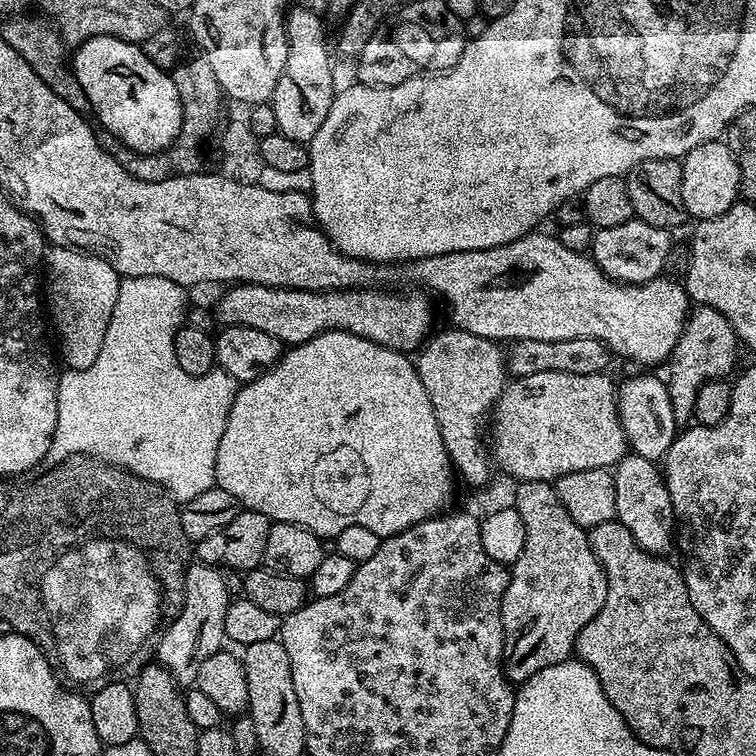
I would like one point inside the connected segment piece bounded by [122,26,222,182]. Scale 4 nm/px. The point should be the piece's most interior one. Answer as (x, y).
(200, 94)

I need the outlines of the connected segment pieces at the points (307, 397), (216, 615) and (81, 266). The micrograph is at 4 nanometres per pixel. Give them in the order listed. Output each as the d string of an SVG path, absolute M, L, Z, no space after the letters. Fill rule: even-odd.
M323 332L306 342L291 345L269 372L262 374L258 378L254 378L248 384L240 384L237 387L236 397L230 406L230 414L226 418L226 430L222 430L222 442L218 442L215 487L226 490L226 494L234 494L234 498L238 498L240 505L247 509L247 511L266 514L269 520L277 524L297 524L321 538L335 538L339 532L346 530L346 526L366 526L366 530L374 530L374 534L378 534L381 538L387 538L398 534L402 530L406 530L410 526L418 526L418 522L441 515L449 507L447 504L452 500L452 480L454 481L452 459L448 456L446 446L442 442L442 434L438 430L438 422L434 418L434 406L430 406L430 397L426 394L426 386L422 386L422 378L418 378L415 363L405 353L395 352L393 348L375 344L373 340L367 340L358 334L350 334L349 332Z
M199 562L189 563L188 572L183 578L180 612L164 629L164 635L159 637L155 655L181 686L195 685L198 666L202 666L210 654L221 651L223 644L220 643L225 643L224 627L230 595L223 575L225 573L219 567Z
M49 247L42 268L46 273L46 308L52 311L50 324L56 327L56 336L60 339L59 359L62 364L64 359L63 367L68 370L82 370L91 366L94 358L98 358L98 350L102 350L102 338L106 338L106 326L110 326L110 314L114 314L114 301L118 299L118 286L122 277L104 257L78 248Z

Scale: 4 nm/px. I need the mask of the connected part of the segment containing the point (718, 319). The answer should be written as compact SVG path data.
M702 304L689 311L684 322L684 332L676 340L672 355L666 364L666 383L677 425L687 425L693 419L694 402L710 381L722 380L733 375L736 348L738 349L738 341L734 326L716 308Z

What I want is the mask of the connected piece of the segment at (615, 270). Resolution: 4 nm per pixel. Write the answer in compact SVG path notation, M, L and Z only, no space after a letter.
M633 218L622 222L622 226L595 229L590 256L611 280L622 284L645 284L665 271L668 256L674 249L672 236L669 229L650 226L645 220Z

